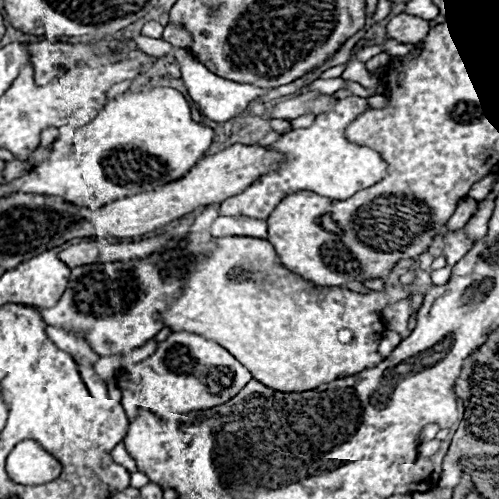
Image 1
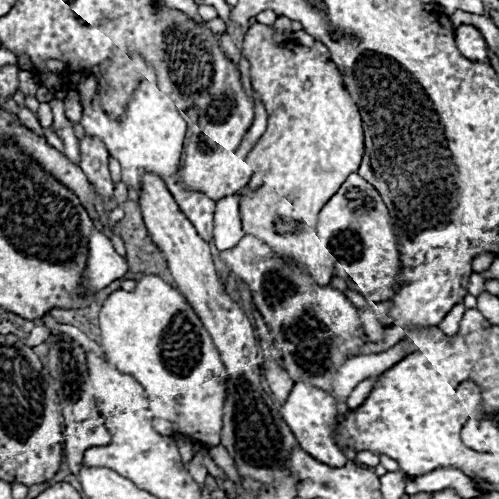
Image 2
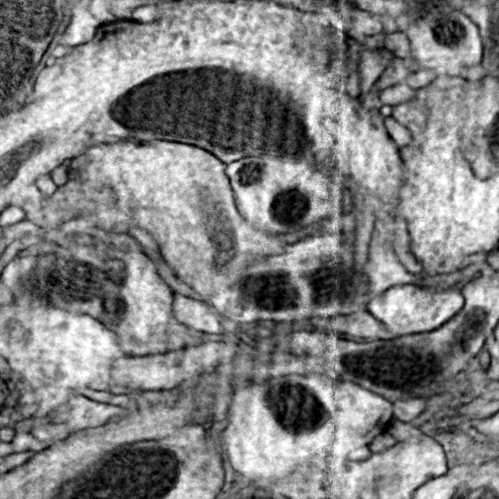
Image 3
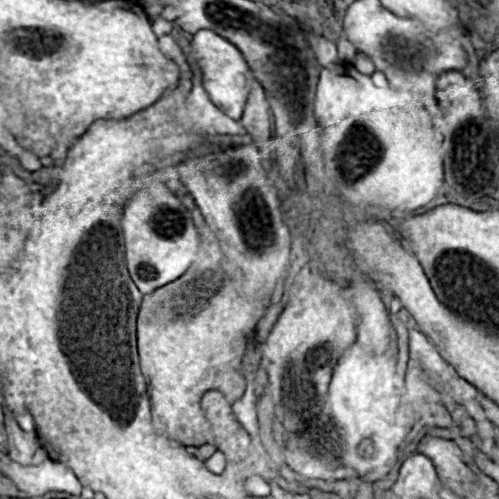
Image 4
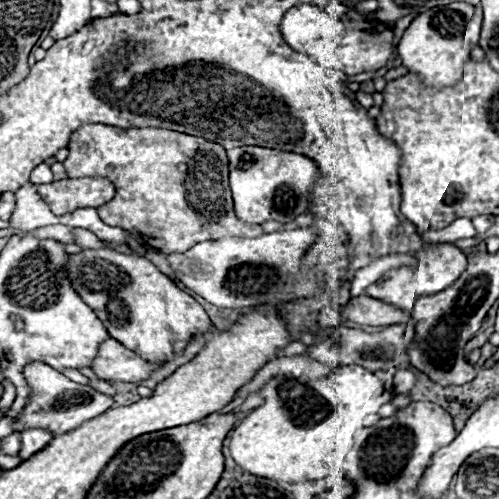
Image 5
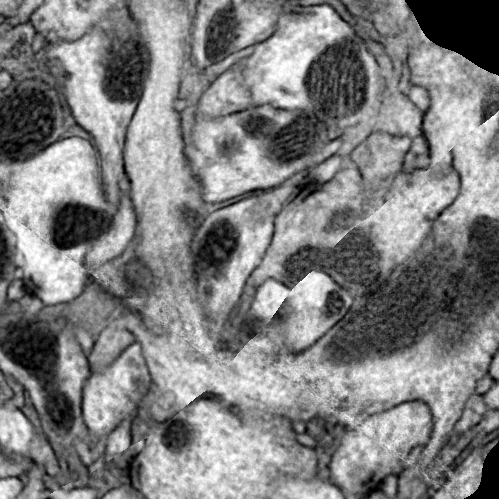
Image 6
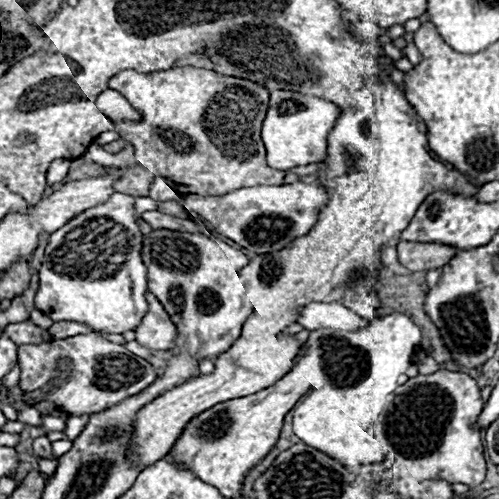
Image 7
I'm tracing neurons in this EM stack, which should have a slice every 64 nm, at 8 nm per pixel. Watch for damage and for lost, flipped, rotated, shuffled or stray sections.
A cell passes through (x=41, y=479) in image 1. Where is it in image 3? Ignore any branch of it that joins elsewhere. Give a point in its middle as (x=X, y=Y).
(x=483, y=164)

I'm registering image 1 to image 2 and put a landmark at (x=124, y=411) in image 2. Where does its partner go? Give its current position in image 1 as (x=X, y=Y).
(x=66, y=99)

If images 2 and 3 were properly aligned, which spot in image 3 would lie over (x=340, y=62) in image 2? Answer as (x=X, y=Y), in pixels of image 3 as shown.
(x=116, y=138)

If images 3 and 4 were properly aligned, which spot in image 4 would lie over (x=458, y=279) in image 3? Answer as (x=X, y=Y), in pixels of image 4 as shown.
(x=184, y=40)

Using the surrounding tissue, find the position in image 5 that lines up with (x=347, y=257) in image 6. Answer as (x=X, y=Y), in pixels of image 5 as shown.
(x=203, y=176)

